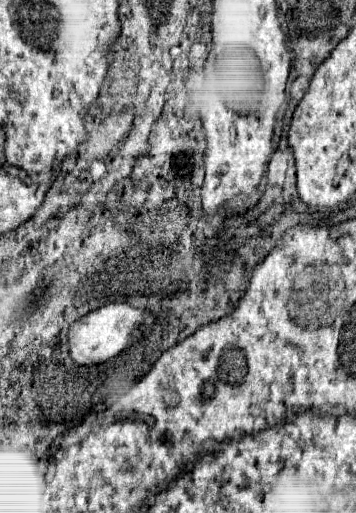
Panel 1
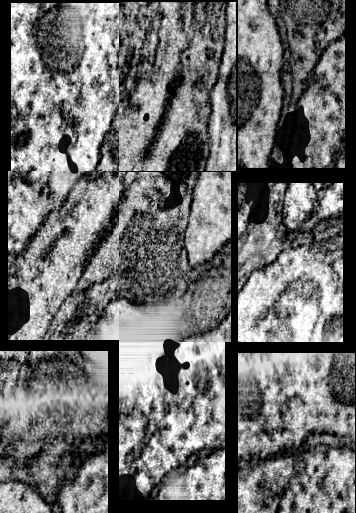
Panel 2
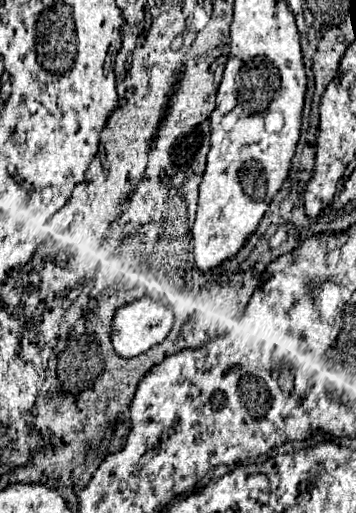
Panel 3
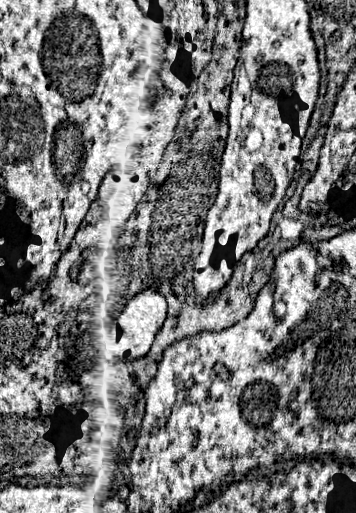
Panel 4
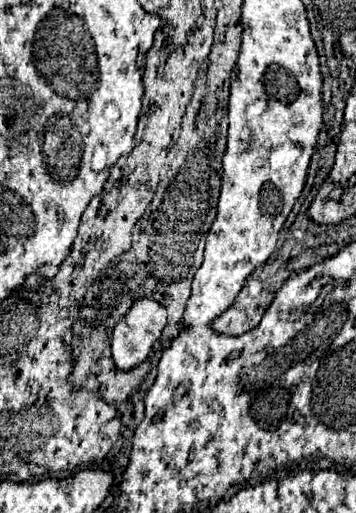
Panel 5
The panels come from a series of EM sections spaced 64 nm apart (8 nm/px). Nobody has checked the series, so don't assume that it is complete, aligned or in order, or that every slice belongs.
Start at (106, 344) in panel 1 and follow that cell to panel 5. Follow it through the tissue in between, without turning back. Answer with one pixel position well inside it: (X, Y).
(133, 339)

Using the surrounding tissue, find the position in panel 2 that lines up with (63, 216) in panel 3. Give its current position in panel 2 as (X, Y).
(70, 214)

